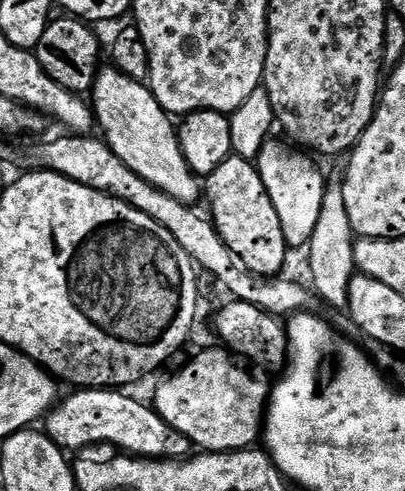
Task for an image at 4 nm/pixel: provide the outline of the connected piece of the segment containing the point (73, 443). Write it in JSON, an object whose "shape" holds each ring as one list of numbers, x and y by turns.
{"shape":[[78,389,73,392,75,395,70,395,61,400,51,410,50,414,45,416,44,424,46,423,46,427,44,426,45,434,49,435,50,440,52,440,53,443,58,444,59,447,65,449,67,452,70,453,82,453,85,452,87,449,94,449,94,446,97,445,97,443,111,443,112,446,114,446,114,449,117,449,119,452,125,453,127,455,132,455,135,457,145,457,147,459,176,459,181,460,183,457,189,456,192,451,192,444,189,439,186,439,184,437,184,433,180,433,176,429,172,429,171,427,166,424,165,421,163,421,160,416,158,416,158,412,154,410,153,406,147,405,146,407,144,404,141,403,138,399,133,399,132,396,126,395,130,393,123,393,121,390,118,389]]}

